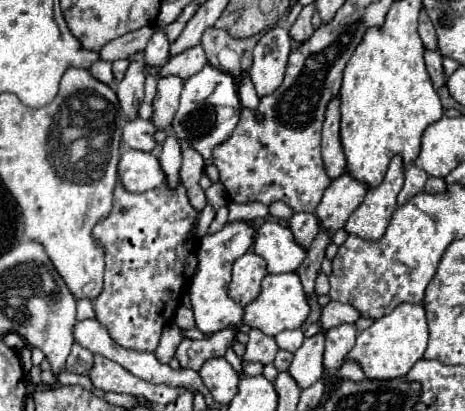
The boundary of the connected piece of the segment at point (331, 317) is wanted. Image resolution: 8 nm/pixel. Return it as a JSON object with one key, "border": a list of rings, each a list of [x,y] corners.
{"border":[[[330,301],[324,309],[322,309],[322,317],[320,317],[320,325],[322,329],[332,329],[338,327],[340,323],[356,323],[360,317],[360,311],[356,311],[352,305],[344,305],[344,303],[336,303]]]}

